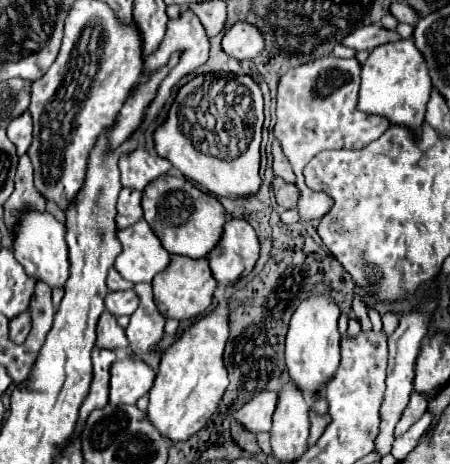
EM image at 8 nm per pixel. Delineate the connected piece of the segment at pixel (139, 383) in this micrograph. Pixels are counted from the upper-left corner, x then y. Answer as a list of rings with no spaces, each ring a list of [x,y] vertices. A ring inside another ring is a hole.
[[[120,358],[110,370],[110,404],[136,404],[154,384],[152,368],[140,358]]]

